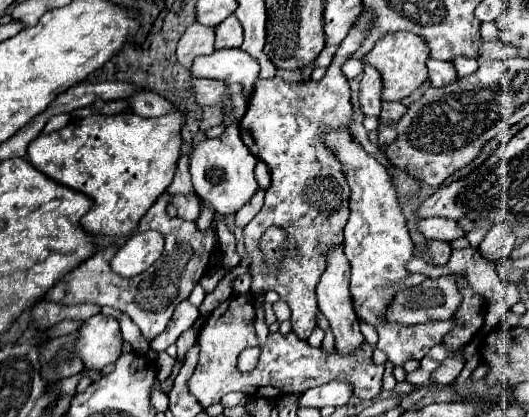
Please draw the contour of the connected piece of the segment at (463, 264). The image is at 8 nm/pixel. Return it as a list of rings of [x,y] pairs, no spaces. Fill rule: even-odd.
[[[468,247],[461,250],[452,250],[448,263],[444,266],[428,266],[424,260],[412,256],[406,264],[406,270],[410,274],[426,274],[428,278],[445,276],[458,272],[468,274],[470,286],[484,296],[488,304],[496,302],[504,294],[504,282],[500,280],[494,263],[480,256],[476,248]]]

